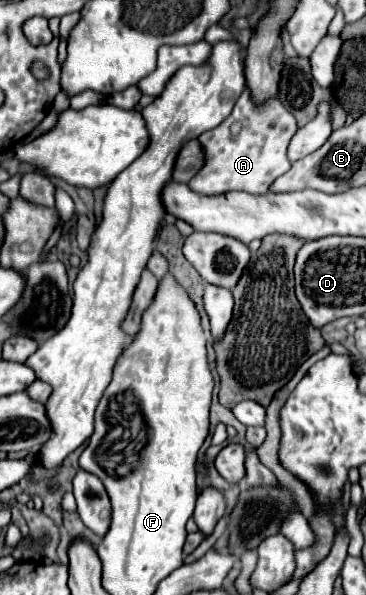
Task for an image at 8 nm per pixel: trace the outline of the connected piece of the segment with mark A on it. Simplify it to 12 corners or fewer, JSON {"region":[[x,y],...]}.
{"region":[[246,88],[198,136],[200,194],[266,194],[290,170],[296,118]]}

